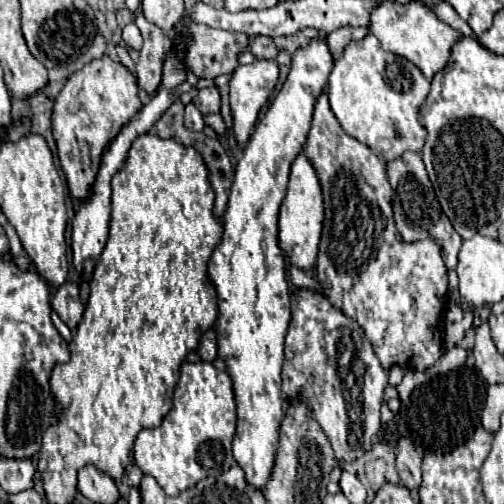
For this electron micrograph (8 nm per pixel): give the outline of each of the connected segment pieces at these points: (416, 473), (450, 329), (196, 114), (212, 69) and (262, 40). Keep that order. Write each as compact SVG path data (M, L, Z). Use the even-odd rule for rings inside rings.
M400 437L396 445L396 469L400 473L400 483L408 489L418 489L422 481L420 471L422 459L414 447L414 441L410 437Z
M467 309L464 318L460 322L446 324L444 328L444 340L447 345L457 344L463 339L465 332L473 325L474 314L472 310Z
M194 103L186 105L186 113L184 113L184 125L190 131L202 131L204 129L204 117L202 113L196 109Z
M188 23L188 31L192 33L192 45L184 57L186 69L206 79L234 71L238 67L238 53L246 51L250 39L246 33L212 29L198 23Z
M262 35L252 37L250 51L256 59L276 59L276 53L278 53L274 41L270 37L262 37Z

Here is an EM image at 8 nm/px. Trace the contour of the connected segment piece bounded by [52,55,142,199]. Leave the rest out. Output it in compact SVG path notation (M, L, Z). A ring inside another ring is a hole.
M108 55L92 59L80 71L68 77L52 109L52 133L56 139L62 171L68 179L74 199L86 199L90 195L90 187L106 145L140 109L142 101L138 97L136 77L130 69L118 61L112 61Z

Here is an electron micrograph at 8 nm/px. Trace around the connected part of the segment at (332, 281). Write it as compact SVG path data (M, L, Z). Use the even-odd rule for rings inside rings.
M322 91L322 95L314 105L312 127L308 131L304 153L316 167L326 207L324 231L316 263L316 275L324 287L324 295L332 301L334 307L342 309L348 317L360 323L384 369L390 369L392 363L410 365L414 369L426 369L434 365L442 355L440 317L446 307L446 295L448 295L448 277L440 255L440 247L434 243L434 239L424 239L418 243L402 241L402 237L394 227L394 217L390 207L392 187L386 175L386 161L374 155L370 147L358 143L358 139L342 131L342 125L330 111L326 91Z

